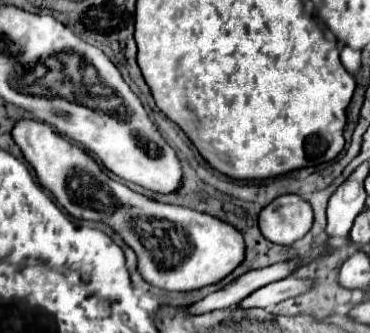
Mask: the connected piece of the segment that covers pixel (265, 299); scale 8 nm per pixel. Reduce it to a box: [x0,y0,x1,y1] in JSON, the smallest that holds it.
[240,276,314,308]

